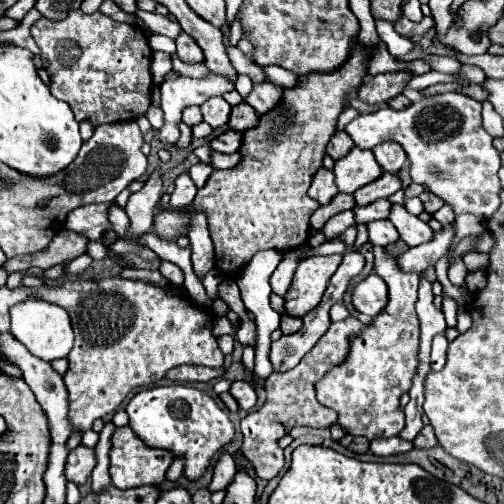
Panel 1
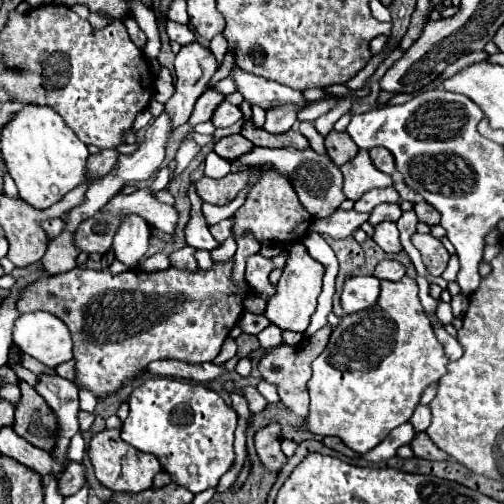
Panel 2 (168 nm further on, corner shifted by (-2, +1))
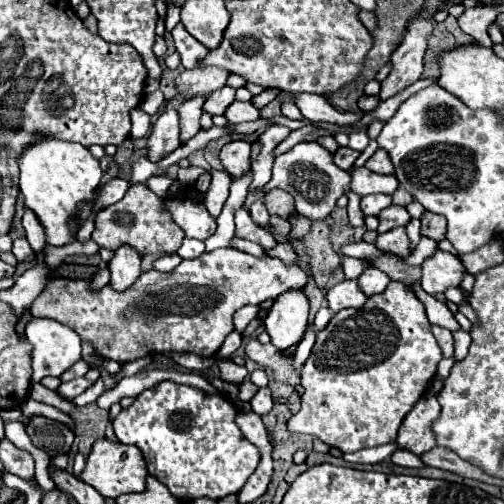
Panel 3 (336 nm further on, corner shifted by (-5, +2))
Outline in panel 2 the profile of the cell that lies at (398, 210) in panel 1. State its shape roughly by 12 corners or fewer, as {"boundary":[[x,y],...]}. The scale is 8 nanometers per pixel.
{"boundary":[[415,233],[411,241],[419,249],[429,275],[445,271],[449,253],[433,235]]}

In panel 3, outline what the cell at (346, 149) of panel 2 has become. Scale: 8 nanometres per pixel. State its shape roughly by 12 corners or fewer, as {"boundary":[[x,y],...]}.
{"boundary":[[340,146],[334,162],[342,170],[350,170],[360,152]]}

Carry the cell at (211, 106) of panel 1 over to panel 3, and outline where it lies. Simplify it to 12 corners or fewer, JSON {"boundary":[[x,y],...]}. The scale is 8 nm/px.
{"boundary":[[234,102],[226,112],[230,124],[258,120],[252,102]]}

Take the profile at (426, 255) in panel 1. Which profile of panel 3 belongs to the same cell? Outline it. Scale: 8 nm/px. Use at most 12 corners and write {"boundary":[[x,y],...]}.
{"boundary":[[366,268],[358,282],[366,296],[380,294],[390,276],[378,268]]}

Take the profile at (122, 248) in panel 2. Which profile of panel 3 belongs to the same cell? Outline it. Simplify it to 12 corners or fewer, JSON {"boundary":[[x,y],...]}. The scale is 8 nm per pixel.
{"boundary":[[120,246],[108,268],[114,290],[140,276],[140,254]]}

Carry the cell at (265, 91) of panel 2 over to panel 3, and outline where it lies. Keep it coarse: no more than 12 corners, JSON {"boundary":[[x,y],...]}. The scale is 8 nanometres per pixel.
{"boundary":[[278,90],[276,100],[294,102],[312,122],[352,124],[356,114],[336,110],[320,94]]}

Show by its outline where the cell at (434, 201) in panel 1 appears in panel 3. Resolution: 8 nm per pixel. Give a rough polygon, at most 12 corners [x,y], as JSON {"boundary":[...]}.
{"boundary":[[422,216],[422,234],[440,242],[446,234],[446,218]]}

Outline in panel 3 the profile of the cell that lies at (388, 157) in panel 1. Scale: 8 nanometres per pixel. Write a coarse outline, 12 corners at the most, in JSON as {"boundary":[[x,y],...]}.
{"boundary":[[382,148],[366,162],[378,174],[394,174],[386,150]]}

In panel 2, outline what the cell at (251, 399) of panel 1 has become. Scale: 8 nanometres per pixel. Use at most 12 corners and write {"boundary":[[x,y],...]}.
{"boundary":[[245,387],[251,413],[261,413],[267,405],[255,387]]}

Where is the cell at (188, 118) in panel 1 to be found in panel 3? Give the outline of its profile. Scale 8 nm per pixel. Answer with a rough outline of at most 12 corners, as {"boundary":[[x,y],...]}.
{"boundary":[[224,86],[210,94],[204,110],[210,116],[224,114],[234,102],[234,88]]}

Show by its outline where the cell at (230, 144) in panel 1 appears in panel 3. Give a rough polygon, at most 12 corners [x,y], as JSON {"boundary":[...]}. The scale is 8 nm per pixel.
{"boundary":[[250,142],[224,144],[220,162],[234,178],[250,168]]}

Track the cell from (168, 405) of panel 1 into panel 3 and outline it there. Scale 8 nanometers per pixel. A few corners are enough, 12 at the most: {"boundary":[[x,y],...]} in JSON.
{"boundary":[[162,380],[114,420],[180,502],[260,460],[236,406]]}

